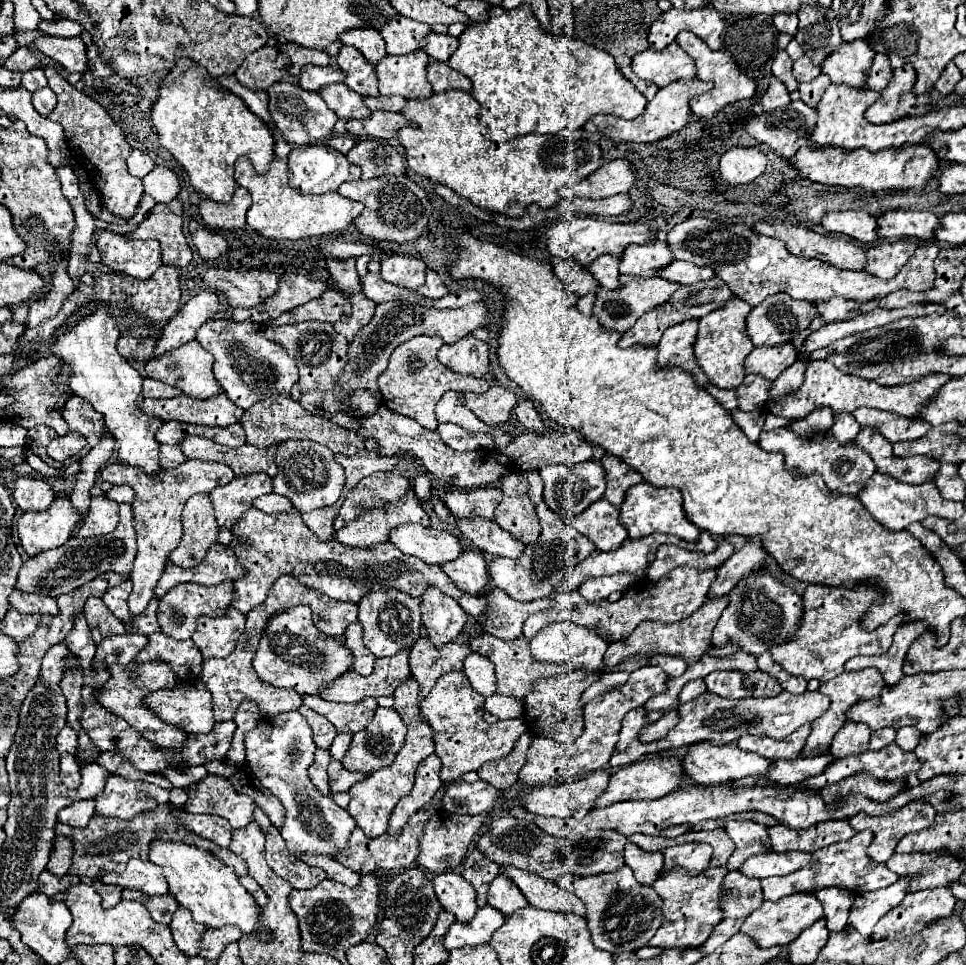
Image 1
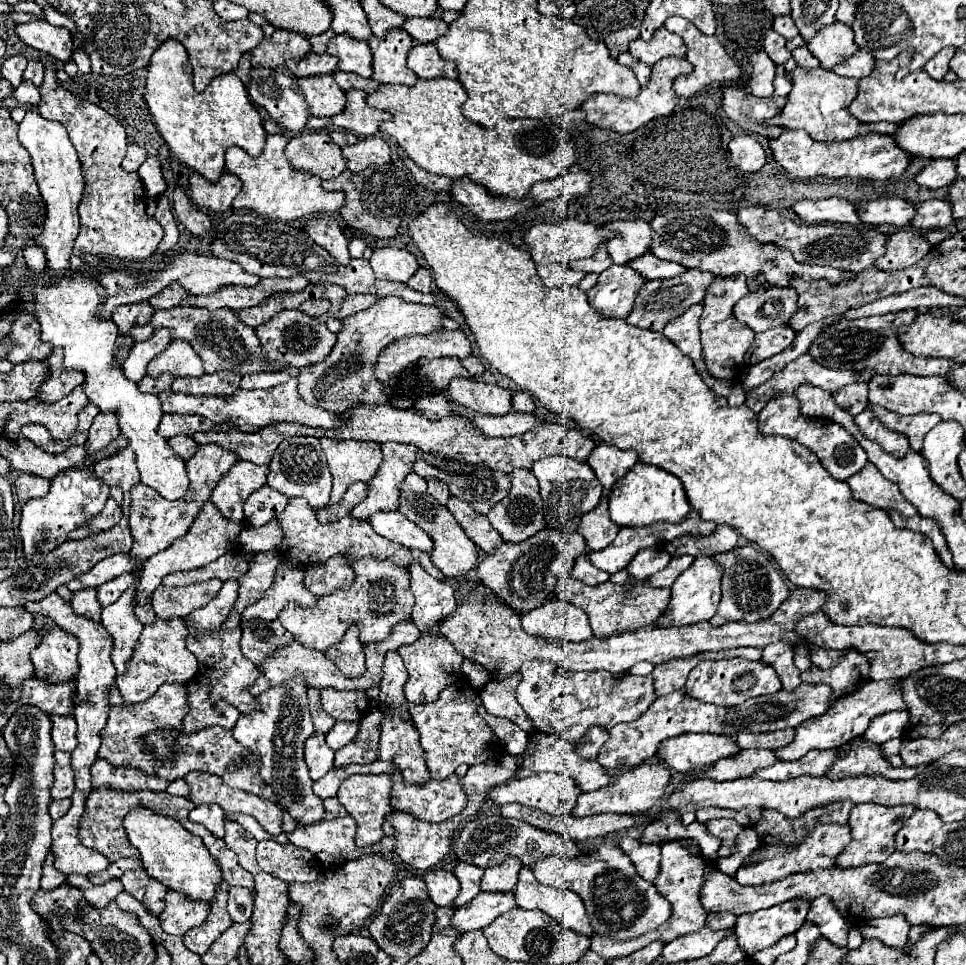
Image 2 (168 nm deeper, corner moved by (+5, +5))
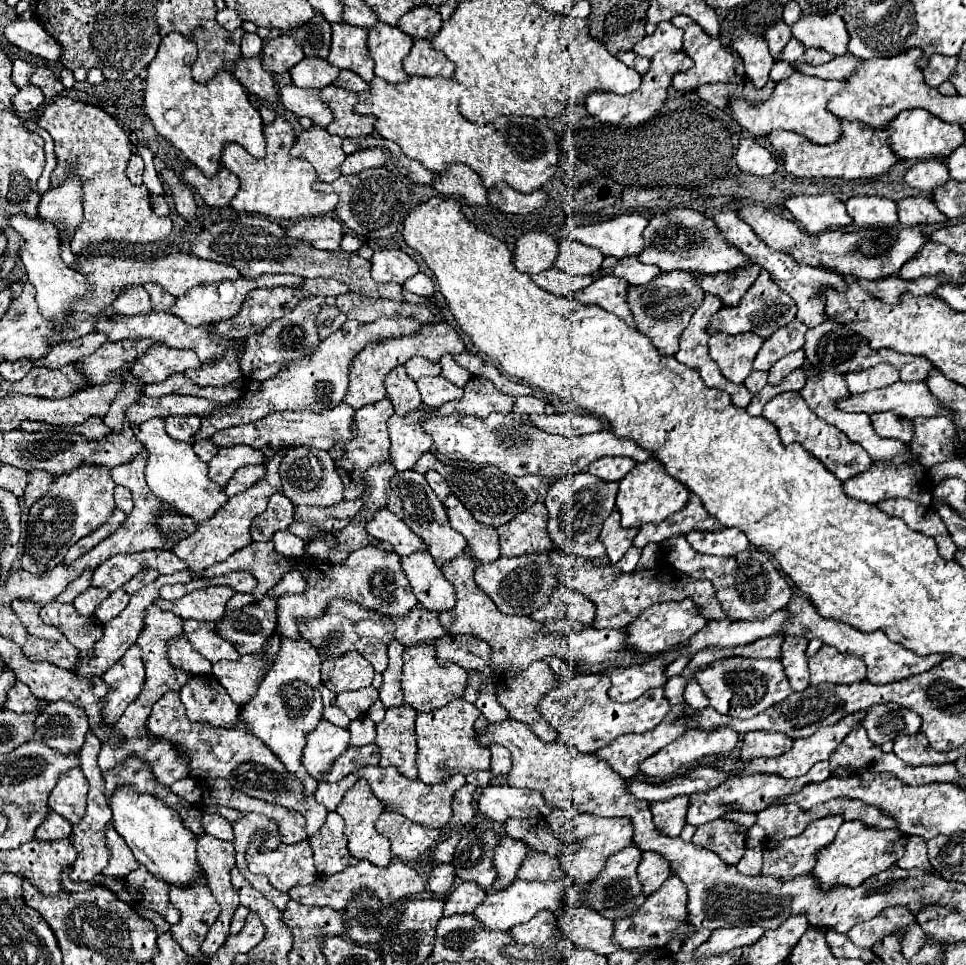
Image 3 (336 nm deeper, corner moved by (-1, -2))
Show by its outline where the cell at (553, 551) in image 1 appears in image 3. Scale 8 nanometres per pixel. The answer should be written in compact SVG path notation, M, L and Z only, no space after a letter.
M551 551L521 555L521 557L499 557L495 563L481 563L475 569L475 583L493 599L499 611L507 615L531 615L545 603L559 583L559 567L551 565Z

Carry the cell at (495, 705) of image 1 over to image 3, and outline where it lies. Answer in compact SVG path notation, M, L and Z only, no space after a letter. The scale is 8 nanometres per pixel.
M535 661L531 663L525 671L521 671L519 675L511 677L509 681L497 685L497 701L507 709L509 719L525 723L531 727L531 731L541 739L541 741L555 741L557 739L557 731L535 711L535 703L541 699L541 695L545 691L549 691L551 687L557 687L557 679L551 673L551 669L547 669L545 661Z

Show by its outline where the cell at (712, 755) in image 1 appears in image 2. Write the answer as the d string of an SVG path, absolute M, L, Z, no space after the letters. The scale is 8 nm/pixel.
M679 734L661 742L657 756L683 774L701 772L717 760L737 754L739 746L725 734Z

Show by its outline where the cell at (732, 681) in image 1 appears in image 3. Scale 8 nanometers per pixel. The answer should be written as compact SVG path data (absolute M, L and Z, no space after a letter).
M725 657L711 663L711 667L705 667L703 671L699 671L695 679L701 685L705 697L709 699L709 705L717 713L739 717L739 719L755 717L757 713L773 707L775 703L781 703L793 691L779 659L773 661L773 659Z

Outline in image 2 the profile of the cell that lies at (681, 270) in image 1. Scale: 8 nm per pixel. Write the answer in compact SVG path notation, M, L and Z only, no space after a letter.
M653 254L639 256L637 260L629 260L629 266L641 274L645 280L657 280L657 278L669 278L669 276L679 276L685 272L681 264L669 262L669 260L659 260Z

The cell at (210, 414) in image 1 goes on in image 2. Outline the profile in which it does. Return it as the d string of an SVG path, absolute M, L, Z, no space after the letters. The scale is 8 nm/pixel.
M213 372L213 374L203 374L199 378L175 378L171 384L173 392L183 392L183 394L193 394L193 396L231 396L239 388L241 376L235 372Z

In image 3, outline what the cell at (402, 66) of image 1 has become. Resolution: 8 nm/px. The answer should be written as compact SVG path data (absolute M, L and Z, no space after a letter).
M377 23L369 31L369 51L375 61L375 75L387 83L405 83L409 75L403 69L403 59L411 51L413 39L399 27Z

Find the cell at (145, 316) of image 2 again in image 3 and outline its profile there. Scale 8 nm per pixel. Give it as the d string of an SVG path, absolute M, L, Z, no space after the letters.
M133 287L131 291L127 291L127 295L119 295L119 299L115 301L113 309L119 315L125 315L125 317L147 315L147 313L151 313L149 293L143 287Z

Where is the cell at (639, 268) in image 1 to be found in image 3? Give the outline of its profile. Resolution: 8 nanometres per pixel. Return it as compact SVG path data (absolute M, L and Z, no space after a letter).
M621 215L603 223L593 223L587 227L569 227L563 229L563 235L581 241L583 245L591 245L603 255L611 255L617 259L639 255L645 249L643 229L647 227L647 219L643 215Z

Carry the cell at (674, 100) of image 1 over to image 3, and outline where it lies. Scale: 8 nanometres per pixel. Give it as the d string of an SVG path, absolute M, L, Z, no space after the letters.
M661 51L651 61L651 69L647 71L647 75L643 75L641 87L637 91L633 91L629 95L611 95L611 93L597 91L597 93L587 95L585 107L587 107L589 115L595 117L601 123L609 123L609 125L639 125L639 123L645 123L645 121L653 119L659 113L659 109L663 107L673 75L689 71L693 65L695 65L693 59L689 55L685 55L683 51Z

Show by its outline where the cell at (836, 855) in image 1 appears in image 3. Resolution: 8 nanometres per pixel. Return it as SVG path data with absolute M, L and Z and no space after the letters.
M839 815L823 817L823 819L819 819L819 821L809 823L807 829L805 829L801 835L797 835L797 837L783 839L783 841L779 841L779 843L765 841L763 847L761 847L761 849L763 849L761 877L777 877L777 879L781 879L781 881L789 881L789 879L795 879L795 877L799 877L799 875L811 875L819 851L833 843L833 839L835 839L841 823L843 823L843 819L839 819Z

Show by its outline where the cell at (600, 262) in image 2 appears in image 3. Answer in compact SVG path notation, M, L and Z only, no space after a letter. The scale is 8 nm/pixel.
M561 237L561 253L555 263L557 269L569 275L595 275L601 269L603 253L595 247L587 247L571 237Z

